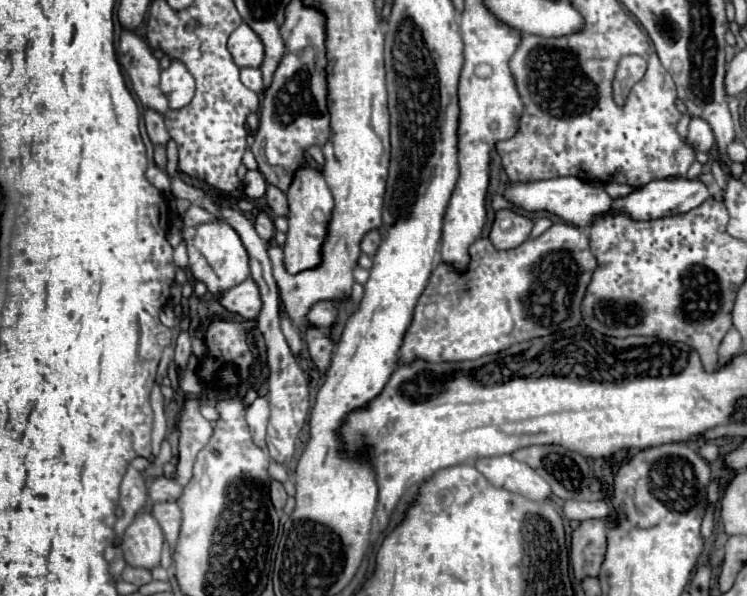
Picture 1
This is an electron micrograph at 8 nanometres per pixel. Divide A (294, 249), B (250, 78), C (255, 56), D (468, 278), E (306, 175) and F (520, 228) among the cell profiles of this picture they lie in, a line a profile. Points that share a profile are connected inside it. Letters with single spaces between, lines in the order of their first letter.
A E
B
C
D
F

